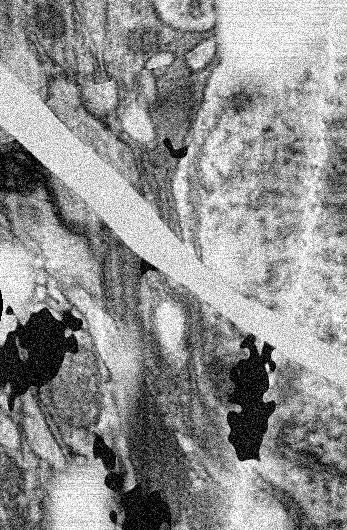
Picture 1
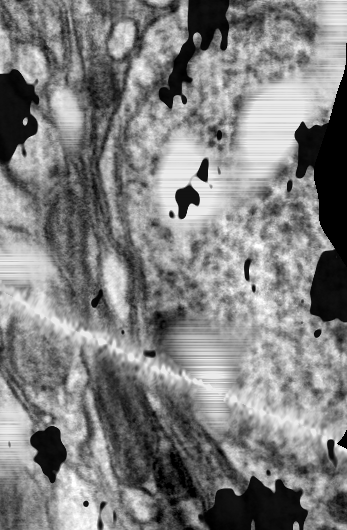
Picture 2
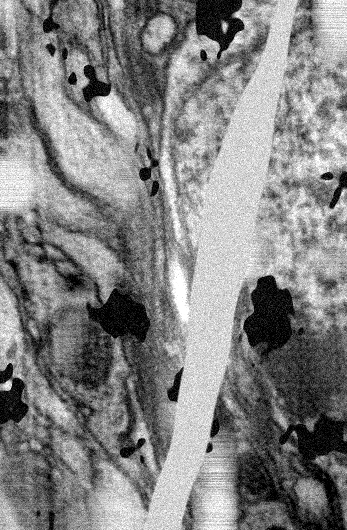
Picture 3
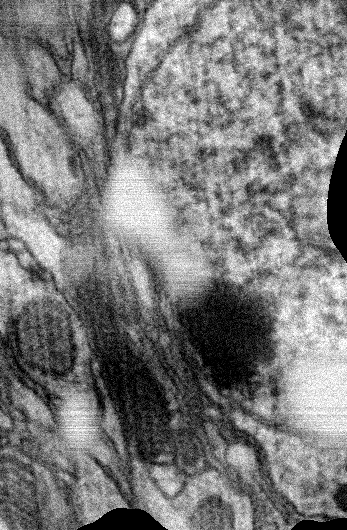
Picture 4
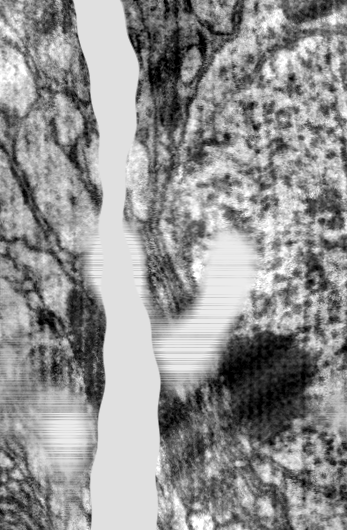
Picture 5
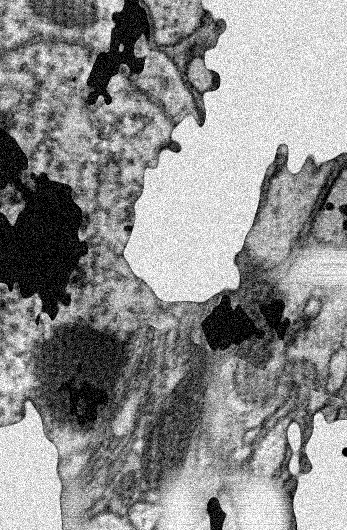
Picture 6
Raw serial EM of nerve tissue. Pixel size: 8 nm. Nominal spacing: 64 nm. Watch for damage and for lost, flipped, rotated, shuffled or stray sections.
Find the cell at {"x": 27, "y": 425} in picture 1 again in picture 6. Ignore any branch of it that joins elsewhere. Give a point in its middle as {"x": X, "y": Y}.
{"x": 267, "y": 457}

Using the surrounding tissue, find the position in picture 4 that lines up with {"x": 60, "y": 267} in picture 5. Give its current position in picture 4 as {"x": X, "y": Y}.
{"x": 48, "y": 224}

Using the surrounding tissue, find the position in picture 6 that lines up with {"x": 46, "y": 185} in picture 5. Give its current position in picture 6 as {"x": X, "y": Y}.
{"x": 302, "y": 194}

